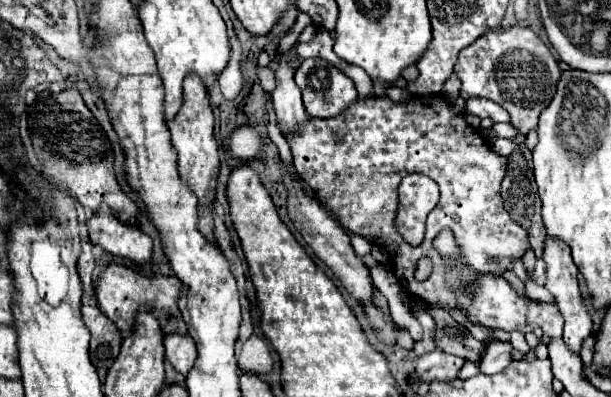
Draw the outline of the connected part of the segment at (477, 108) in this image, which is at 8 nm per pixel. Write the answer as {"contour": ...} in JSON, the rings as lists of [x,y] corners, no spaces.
{"contour":[[[467,99],[465,105],[467,113],[477,115],[477,117],[489,117],[493,119],[493,123],[509,123],[509,113],[505,113],[505,109],[501,109],[497,103],[489,101],[489,99]]]}

